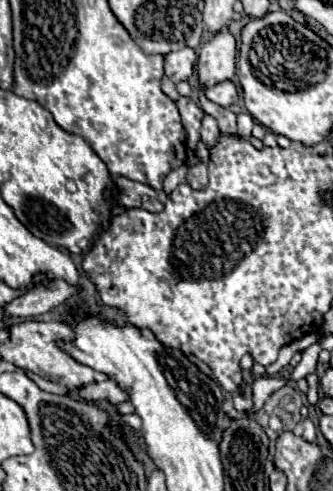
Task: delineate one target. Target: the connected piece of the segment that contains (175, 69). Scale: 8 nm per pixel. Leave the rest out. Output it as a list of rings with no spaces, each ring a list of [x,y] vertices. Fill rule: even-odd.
[[[182,48],[178,52],[168,52],[164,56],[164,74],[176,84],[180,80],[188,80],[194,72],[196,52],[192,48]]]

